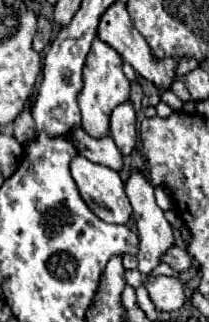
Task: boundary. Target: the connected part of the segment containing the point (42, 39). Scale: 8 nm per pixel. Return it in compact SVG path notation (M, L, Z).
M39 17L37 35L35 35L35 39L33 39L33 49L35 49L37 53L41 53L41 51L45 49L45 45L49 43L49 39L51 39L51 25L49 25L47 19Z

